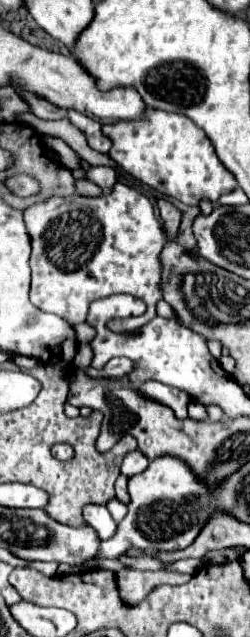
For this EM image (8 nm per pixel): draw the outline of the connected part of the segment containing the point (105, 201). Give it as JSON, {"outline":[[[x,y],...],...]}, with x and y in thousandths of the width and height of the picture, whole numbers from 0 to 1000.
{"outline":[[[460,290],[444,306],[404,306],[404,309],[316,309],[316,306],[212,309],[172,319],[124,322],[100,331],[100,353],[124,369],[124,391],[132,391],[116,410],[132,425],[116,466],[148,485],[180,491],[220,491],[284,510],[316,510],[340,504],[364,473],[460,460],[508,460],[580,473],[588,488],[568,496],[432,505],[428,513],[444,520],[536,520],[620,498],[620,479],[644,469],[636,397],[668,381],[668,372],[652,353],[616,336],[608,317],[588,309],[572,309],[564,303],[548,303],[508,290]]]}

